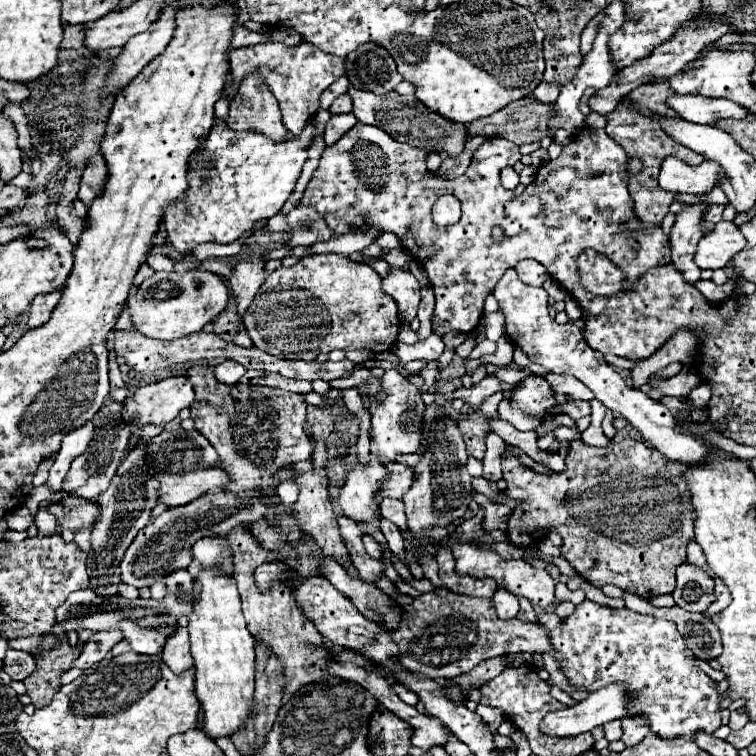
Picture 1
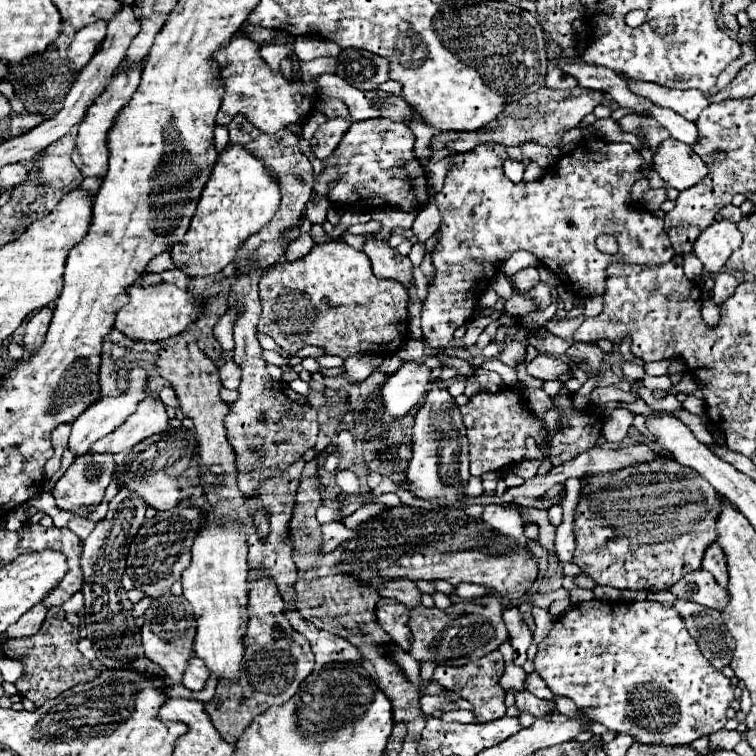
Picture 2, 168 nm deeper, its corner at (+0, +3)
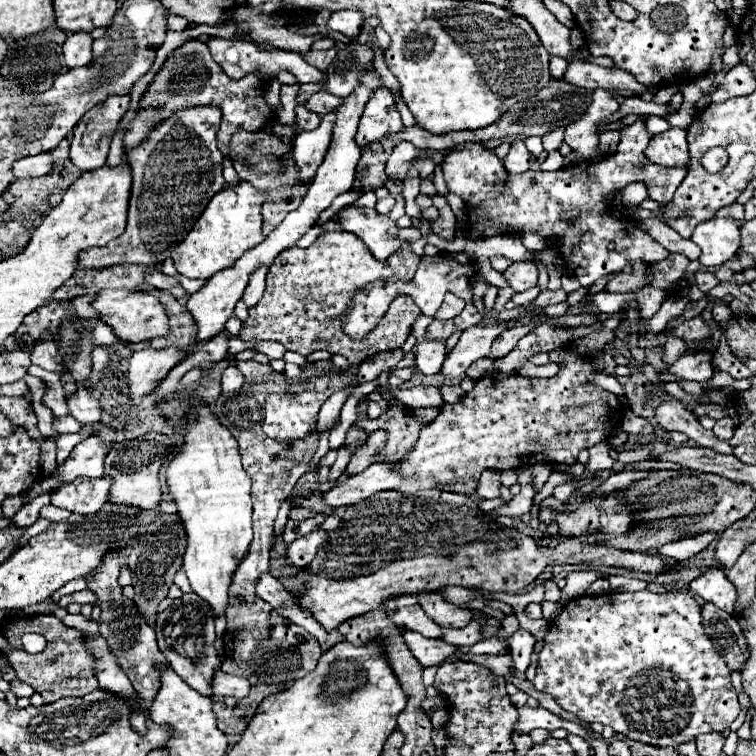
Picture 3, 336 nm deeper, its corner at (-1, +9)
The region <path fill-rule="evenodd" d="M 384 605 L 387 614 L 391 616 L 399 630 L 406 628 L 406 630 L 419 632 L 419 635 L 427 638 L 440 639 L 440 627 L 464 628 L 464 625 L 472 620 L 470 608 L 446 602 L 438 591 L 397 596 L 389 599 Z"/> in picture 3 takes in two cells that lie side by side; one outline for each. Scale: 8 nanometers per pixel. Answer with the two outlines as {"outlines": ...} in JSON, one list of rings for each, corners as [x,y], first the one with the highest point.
{"outlines":[[[[438,591],[418,592],[416,598],[425,615],[439,624],[439,627],[464,628],[472,620],[470,608],[446,602]]],[[[416,595],[397,596],[389,599],[384,605],[387,614],[391,616],[399,630],[406,628],[406,630],[419,632],[419,635],[427,638],[440,639],[439,624],[425,615]]]]}

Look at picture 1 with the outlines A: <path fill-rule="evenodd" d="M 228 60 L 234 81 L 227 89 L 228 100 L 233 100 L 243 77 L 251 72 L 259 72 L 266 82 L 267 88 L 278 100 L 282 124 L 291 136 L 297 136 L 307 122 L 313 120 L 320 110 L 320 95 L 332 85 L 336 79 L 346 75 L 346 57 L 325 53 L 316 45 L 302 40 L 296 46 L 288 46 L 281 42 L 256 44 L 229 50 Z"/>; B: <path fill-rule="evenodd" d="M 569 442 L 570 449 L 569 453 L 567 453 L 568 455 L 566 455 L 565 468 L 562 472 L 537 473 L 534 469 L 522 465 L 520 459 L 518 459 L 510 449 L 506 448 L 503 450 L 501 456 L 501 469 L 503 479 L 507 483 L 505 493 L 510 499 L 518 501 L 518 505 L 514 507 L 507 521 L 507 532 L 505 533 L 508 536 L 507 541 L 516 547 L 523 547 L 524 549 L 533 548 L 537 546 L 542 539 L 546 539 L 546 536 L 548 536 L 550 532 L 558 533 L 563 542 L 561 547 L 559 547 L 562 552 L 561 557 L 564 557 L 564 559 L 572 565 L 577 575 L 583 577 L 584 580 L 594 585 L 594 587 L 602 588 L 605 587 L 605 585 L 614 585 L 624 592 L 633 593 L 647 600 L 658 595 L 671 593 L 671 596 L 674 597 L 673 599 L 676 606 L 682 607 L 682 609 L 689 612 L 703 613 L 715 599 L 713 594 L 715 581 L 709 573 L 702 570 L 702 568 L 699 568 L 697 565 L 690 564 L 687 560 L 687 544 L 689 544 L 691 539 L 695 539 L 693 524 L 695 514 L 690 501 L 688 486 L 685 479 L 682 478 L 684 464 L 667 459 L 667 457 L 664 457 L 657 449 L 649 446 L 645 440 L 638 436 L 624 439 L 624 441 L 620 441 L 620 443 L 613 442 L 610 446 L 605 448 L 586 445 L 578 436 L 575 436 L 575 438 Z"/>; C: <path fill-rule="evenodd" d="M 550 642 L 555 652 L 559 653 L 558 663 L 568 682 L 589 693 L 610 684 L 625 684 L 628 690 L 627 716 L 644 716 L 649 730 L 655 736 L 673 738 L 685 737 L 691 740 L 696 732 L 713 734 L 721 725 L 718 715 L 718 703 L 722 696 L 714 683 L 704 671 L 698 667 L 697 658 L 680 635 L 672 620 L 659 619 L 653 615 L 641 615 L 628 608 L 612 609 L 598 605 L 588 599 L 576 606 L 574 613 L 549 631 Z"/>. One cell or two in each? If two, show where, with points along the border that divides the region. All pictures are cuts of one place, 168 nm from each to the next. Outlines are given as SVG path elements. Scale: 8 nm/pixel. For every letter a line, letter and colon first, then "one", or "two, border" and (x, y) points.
A: one
B: two, border (687, 560), (682, 561), (674, 569), (675, 587), (671, 593)
C: one

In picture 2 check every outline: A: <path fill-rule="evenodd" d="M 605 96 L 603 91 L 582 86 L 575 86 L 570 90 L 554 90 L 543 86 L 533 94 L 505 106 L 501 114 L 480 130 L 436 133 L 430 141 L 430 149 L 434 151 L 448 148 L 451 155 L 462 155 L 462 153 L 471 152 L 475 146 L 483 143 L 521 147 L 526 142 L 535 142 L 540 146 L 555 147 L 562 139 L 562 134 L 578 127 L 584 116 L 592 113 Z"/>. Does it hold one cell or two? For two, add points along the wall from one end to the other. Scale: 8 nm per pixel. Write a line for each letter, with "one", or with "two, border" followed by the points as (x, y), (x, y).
A: one

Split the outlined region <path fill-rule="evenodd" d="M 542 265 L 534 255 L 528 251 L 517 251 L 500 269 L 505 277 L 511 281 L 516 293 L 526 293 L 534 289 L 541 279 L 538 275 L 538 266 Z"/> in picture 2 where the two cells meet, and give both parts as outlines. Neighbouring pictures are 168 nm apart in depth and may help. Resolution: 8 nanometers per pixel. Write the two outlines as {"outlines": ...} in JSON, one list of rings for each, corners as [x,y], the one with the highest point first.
{"outlines":[[[[522,250],[517,251],[512,257],[508,258],[506,262],[503,262],[500,269],[505,274],[505,277],[508,277],[510,280],[512,275],[518,272],[519,269],[538,267],[540,265],[542,264],[532,253]]],[[[527,267],[524,269],[519,269],[514,275],[512,275],[510,281],[512,283],[513,289],[516,293],[526,293],[529,290],[534,289],[541,279],[538,275],[537,267]]]]}

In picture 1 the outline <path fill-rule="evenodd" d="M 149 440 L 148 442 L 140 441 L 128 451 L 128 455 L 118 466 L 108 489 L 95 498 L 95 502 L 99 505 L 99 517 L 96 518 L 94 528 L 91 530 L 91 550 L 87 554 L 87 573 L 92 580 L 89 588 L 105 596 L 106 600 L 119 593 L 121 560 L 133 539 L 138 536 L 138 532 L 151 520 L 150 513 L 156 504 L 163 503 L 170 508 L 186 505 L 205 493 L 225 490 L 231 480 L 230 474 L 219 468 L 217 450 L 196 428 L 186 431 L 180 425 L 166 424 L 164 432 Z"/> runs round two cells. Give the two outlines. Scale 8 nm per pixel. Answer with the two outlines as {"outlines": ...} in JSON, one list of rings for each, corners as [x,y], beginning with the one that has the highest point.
{"outlines":[[[[166,424],[164,432],[149,439],[147,453],[147,473],[159,482],[159,502],[173,508],[191,503],[205,493],[225,490],[230,483],[230,474],[219,468],[217,450],[196,428],[186,431],[180,425]]],[[[140,441],[138,445],[132,447],[118,466],[108,489],[95,498],[95,502],[99,505],[99,517],[96,518],[94,528],[91,530],[91,550],[87,554],[87,573],[92,580],[89,588],[105,596],[106,600],[119,593],[121,560],[125,556],[125,551],[138,536],[138,532],[151,520],[152,509],[160,503],[159,482],[147,473],[147,460],[144,459],[147,446],[147,441]]]]}

